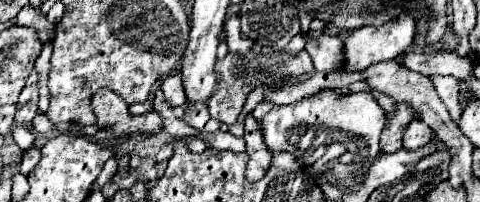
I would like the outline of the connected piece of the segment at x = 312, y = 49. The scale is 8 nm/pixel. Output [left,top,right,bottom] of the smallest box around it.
[306,35,346,71]

